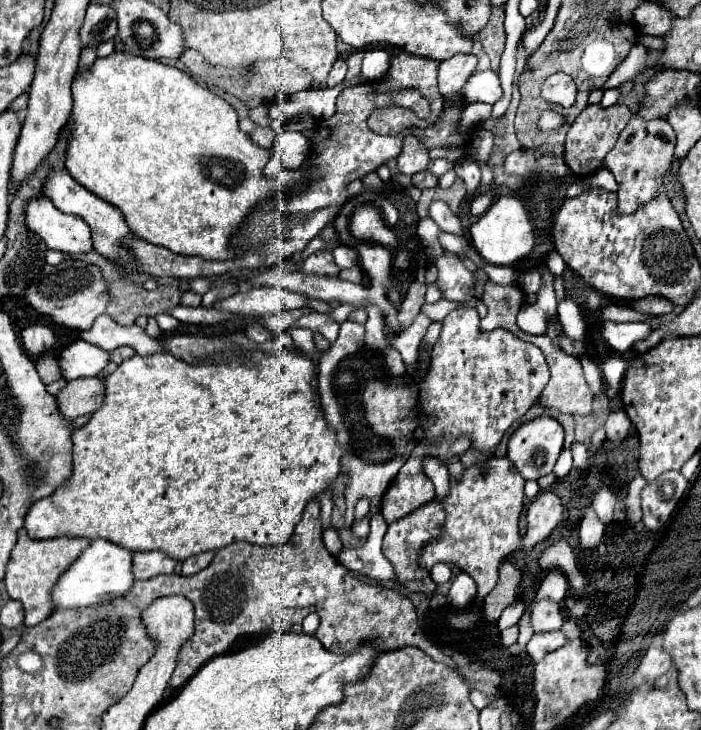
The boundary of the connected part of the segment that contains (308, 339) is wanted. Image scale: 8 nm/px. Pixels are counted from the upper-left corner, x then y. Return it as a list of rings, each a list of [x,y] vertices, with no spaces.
[[[291,327],[289,335],[293,337],[293,341],[295,341],[297,347],[301,347],[309,357],[313,357],[315,343],[313,343],[313,335],[309,333],[309,329],[305,329],[305,327]]]

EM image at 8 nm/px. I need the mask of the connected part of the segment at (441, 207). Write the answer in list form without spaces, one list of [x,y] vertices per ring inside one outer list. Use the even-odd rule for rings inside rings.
[[[433,201],[433,203],[431,203],[431,209],[429,209],[429,215],[431,215],[433,221],[439,225],[441,231],[447,231],[447,233],[465,237],[465,231],[463,231],[463,225],[461,225],[459,217],[447,207],[447,203],[443,203],[443,201]]]

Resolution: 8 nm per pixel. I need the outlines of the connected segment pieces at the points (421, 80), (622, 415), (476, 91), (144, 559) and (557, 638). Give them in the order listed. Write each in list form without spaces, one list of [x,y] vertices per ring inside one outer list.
[[[401,51],[391,59],[391,67],[385,75],[387,91],[395,89],[417,89],[431,107],[431,117],[427,123],[435,123],[439,119],[439,113],[443,111],[443,97],[437,89],[437,67],[439,61],[435,59],[423,59],[417,55],[405,55]]]
[[[623,409],[613,411],[606,421],[605,430],[610,442],[619,444],[624,441],[627,435],[627,413]]]
[[[483,71],[471,75],[467,81],[467,87],[463,87],[463,99],[467,99],[467,105],[471,103],[489,103],[493,105],[497,99],[501,99],[501,83],[495,71]]]
[[[145,551],[133,555],[135,579],[151,579],[161,573],[173,573],[177,561],[163,551]]]
[[[551,631],[545,635],[533,635],[531,641],[527,643],[527,651],[541,651],[541,659],[545,655],[549,655],[551,651],[563,647],[567,643],[567,637],[563,635],[563,631]]]

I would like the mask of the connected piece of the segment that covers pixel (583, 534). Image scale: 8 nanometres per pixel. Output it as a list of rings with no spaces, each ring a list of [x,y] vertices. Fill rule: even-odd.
[[[589,507],[585,519],[581,521],[581,527],[579,527],[579,543],[581,543],[581,547],[583,549],[597,547],[601,543],[601,539],[603,539],[603,531],[605,531],[605,525],[599,521],[595,511]]]

